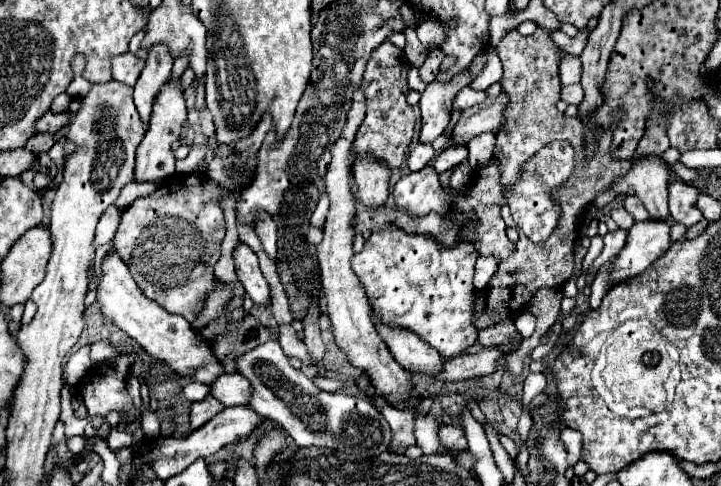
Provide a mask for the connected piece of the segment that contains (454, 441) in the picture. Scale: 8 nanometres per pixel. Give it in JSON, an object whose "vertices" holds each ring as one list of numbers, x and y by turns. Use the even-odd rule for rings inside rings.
{"vertices":[[441,425,439,429,439,439,443,445,455,451,463,451,467,447,467,437,463,427,453,427,453,425]]}

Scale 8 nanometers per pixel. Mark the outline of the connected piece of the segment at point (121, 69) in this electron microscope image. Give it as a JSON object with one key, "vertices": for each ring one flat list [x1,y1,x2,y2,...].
{"vertices":[[133,53,117,55,117,57,113,57,113,79,121,81,129,87,135,87,143,67,145,67,145,59,135,57]]}

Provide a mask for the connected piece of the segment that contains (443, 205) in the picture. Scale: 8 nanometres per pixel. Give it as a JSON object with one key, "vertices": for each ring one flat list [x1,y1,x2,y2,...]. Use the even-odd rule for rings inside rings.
{"vertices":[[427,165,417,173,401,177,393,189,395,205,407,209,411,215,427,215,431,211,445,213,451,207,455,195,463,193,467,187,445,191,439,183,439,173]]}

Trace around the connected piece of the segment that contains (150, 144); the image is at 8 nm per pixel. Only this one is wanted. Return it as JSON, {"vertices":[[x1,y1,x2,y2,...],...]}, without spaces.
{"vertices":[[167,79,167,83,159,89,157,99,153,103,153,113,149,119,147,133,137,147,137,177,135,181,167,181,169,177,175,175,175,157,171,151,171,145,179,139,181,127,187,121,187,111,185,111,185,97,183,97,183,87,175,79]]}

